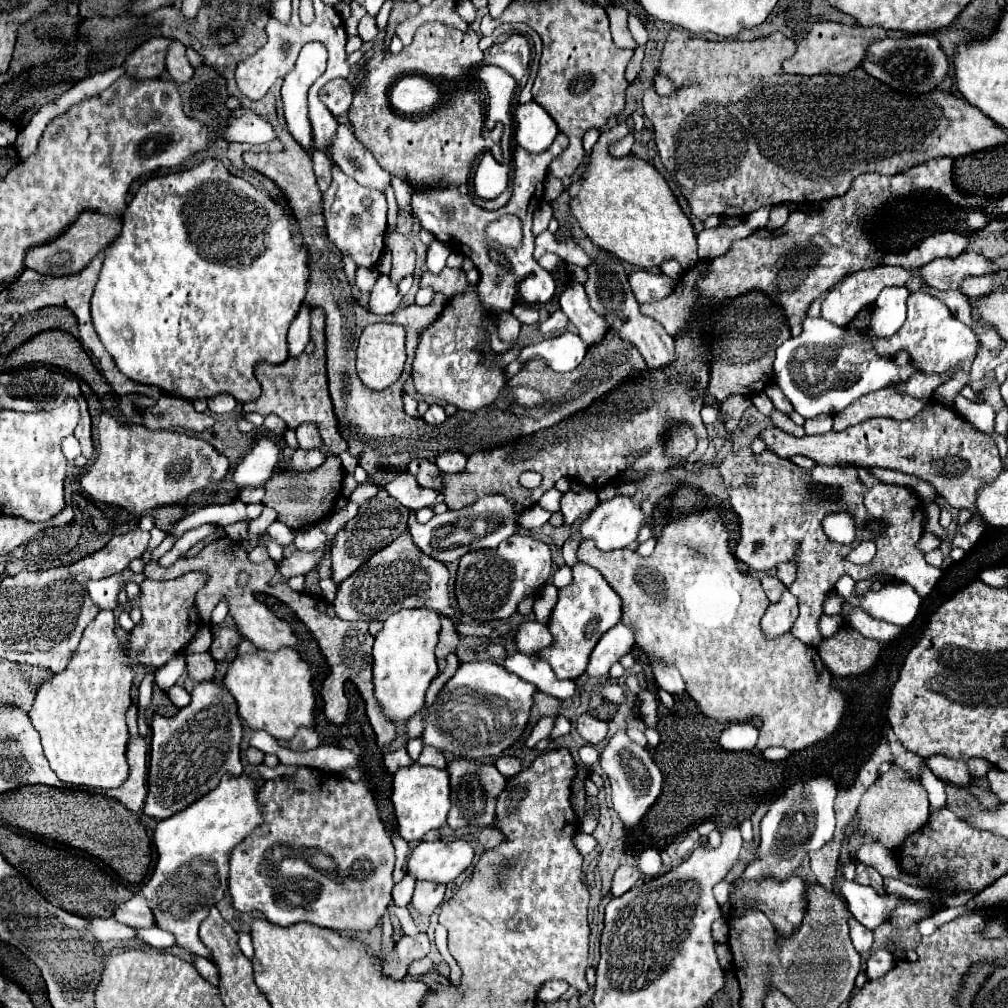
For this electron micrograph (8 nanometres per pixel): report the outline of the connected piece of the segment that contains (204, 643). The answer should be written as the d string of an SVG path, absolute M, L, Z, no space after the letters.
M201 626L197 630L197 634L193 636L193 640L189 642L189 646L185 646L185 650L181 650L181 654L187 656L187 654L197 654L197 652L207 652L211 642L213 642L211 628L209 626Z

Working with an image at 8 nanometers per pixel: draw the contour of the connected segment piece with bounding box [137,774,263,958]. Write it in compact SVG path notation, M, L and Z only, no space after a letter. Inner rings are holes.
M225 774L219 786L205 794L205 798L199 798L193 806L171 818L157 822L153 832L157 864L137 894L147 898L147 902L157 902L157 906L151 906L155 924L171 932L179 948L207 958L209 950L197 936L199 924L227 890L233 848L261 822L255 782L247 776L233 778L229 774Z

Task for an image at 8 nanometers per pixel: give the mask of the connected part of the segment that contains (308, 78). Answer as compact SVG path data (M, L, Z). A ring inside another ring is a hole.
M309 42L301 48L293 70L283 78L285 82L281 88L281 96L287 128L307 152L313 152L311 124L307 118L307 90L325 72L325 66L327 50L319 42Z

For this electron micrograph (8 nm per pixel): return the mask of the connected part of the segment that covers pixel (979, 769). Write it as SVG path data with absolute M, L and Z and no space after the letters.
M969 758L969 760L965 760L965 764L969 766L969 772L971 772L975 778L985 776L987 770L991 768L991 764L985 762L985 760L981 760L981 758Z

